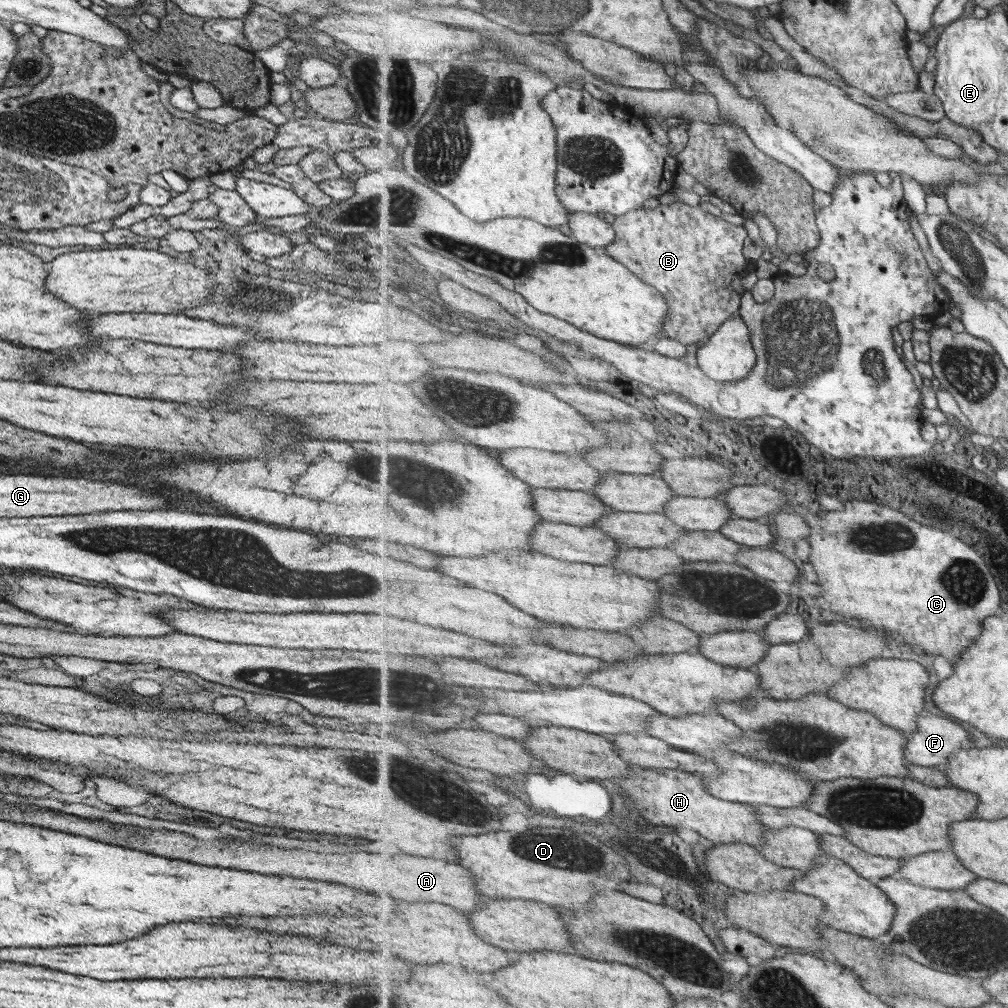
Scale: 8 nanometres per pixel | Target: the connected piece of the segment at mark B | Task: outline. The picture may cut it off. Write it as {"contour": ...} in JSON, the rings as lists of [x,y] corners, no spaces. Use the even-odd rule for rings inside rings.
{"contour":[[[683,204],[659,205],[656,208],[641,208],[618,216],[613,224],[616,239],[603,250],[615,260],[627,265],[629,270],[651,282],[666,298],[669,312],[663,325],[663,332],[683,344],[697,344],[708,341],[732,316],[739,314],[741,298],[746,288],[743,281],[754,274],[754,266],[746,257],[744,247],[748,230],[744,225],[735,225],[723,218],[715,217],[701,206]]]}

